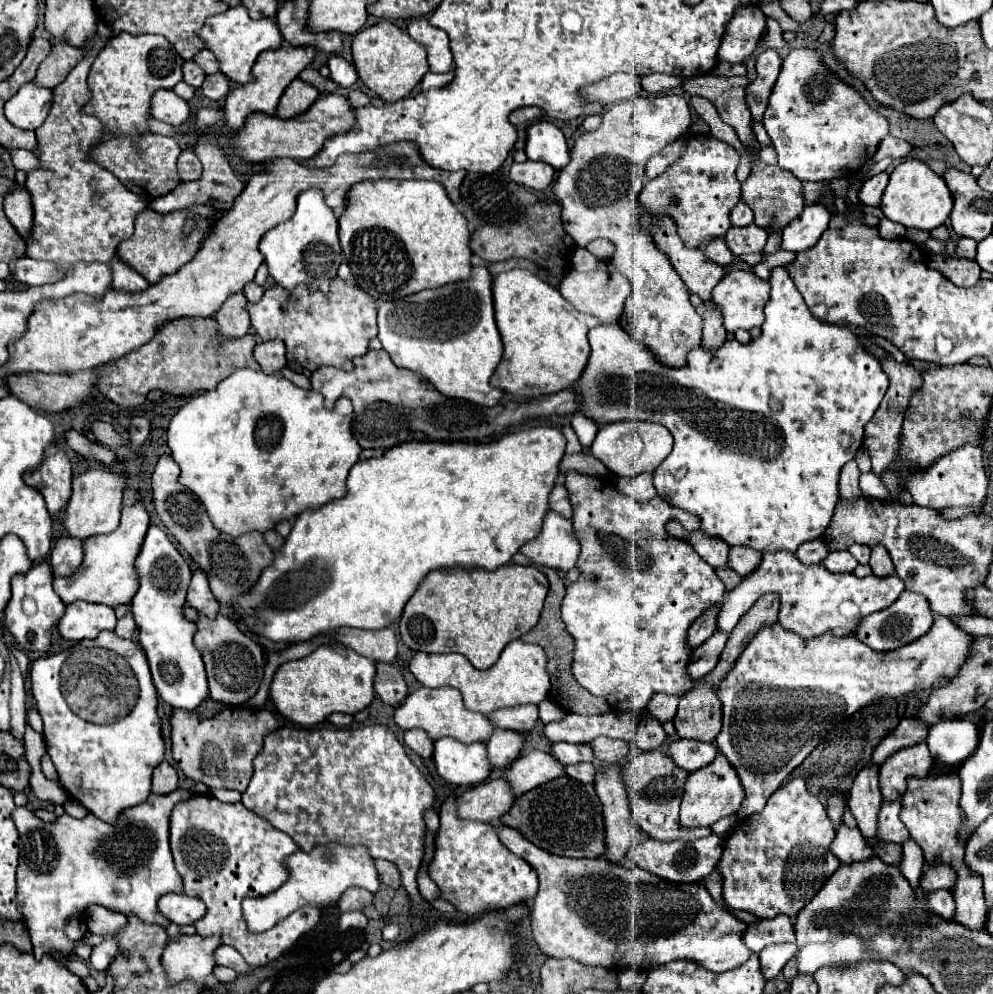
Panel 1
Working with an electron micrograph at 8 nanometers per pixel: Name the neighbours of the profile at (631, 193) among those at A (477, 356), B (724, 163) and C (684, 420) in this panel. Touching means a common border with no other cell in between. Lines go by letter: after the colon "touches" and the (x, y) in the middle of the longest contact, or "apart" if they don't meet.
A: apart
B: touches (639, 201)
C: touches (652, 351)

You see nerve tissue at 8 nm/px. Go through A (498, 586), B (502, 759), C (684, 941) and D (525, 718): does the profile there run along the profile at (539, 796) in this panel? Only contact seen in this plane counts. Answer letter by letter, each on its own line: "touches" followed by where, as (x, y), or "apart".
A: apart
B: apart
C: touches (541, 847)
D: apart

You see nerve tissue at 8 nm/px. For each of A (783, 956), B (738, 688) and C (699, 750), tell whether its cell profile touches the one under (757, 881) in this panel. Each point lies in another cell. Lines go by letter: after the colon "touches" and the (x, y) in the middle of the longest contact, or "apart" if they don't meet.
A: apart
B: touches (766, 801)
C: apart

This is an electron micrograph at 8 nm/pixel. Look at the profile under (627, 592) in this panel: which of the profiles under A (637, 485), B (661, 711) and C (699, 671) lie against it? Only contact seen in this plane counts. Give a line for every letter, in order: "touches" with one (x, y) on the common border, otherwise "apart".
A: touches (632, 496)
B: touches (652, 698)
C: touches (689, 666)

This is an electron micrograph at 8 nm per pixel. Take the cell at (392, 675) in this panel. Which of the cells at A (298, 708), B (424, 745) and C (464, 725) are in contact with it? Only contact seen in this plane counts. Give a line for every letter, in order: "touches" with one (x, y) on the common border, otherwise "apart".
A: touches (373, 680)
B: apart
C: touches (404, 698)

